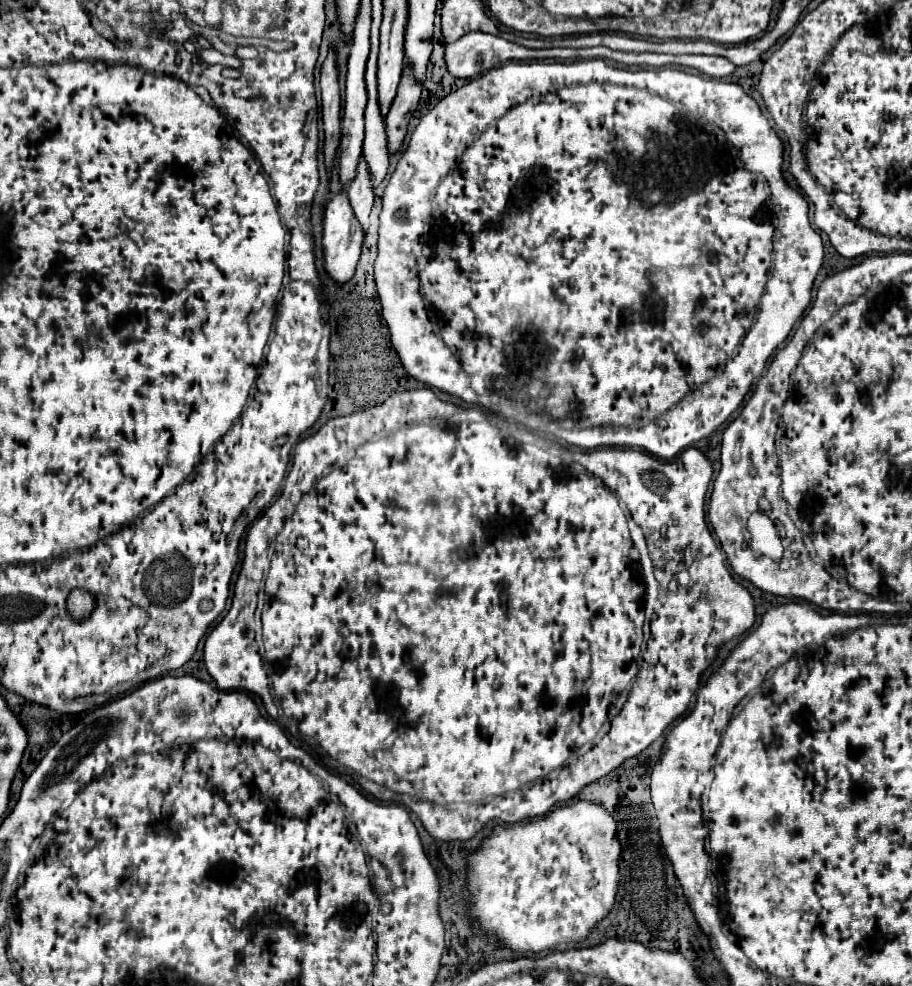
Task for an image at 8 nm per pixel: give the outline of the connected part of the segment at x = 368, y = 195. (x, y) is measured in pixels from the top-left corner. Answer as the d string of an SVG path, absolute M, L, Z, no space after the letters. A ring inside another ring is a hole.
M363 155L359 157L359 167L355 171L355 183L351 183L351 187L347 189L347 195L349 195L351 207L355 211L355 217L359 219L363 229L367 231L369 213L371 213L375 193L371 189L371 171L367 171L367 161L363 159Z

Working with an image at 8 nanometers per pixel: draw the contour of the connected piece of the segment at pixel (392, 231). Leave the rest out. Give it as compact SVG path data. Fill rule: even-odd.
M579 59L573 63L561 63L561 61L513 63L511 61L503 67L491 69L487 75L481 75L465 83L457 91L449 93L447 97L443 97L429 113L421 117L419 125L415 127L409 139L407 149L401 153L401 159L397 161L397 167L391 175L391 179L395 181L389 179L385 187L383 209L379 215L381 225L379 225L379 255L375 259L375 283L379 289L383 317L391 331L391 345L397 349L407 373L417 381L425 383L427 387L447 391L467 403L483 403L487 409L497 411L503 417L509 417L531 431L551 433L557 439L563 439L569 445L575 445L581 449L631 447L631 449L645 449L647 453L657 455L661 459L673 459L685 447L689 447L691 443L697 443L699 439L709 437L727 421L727 417L741 405L751 385L757 383L757 379L761 377L765 363L775 351L775 347L789 337L795 321L803 315L803 311L811 303L813 279L823 263L823 243L819 233L815 233L815 229L811 227L809 203L805 201L799 189L793 189L783 179L783 149L785 149L783 141L779 139L777 131L771 127L769 119L761 113L757 101L751 95L747 95L741 85L735 85L735 83L725 83L719 79L711 79L711 77L688 73L673 67L631 71L631 69L609 65L603 59ZM607 151L615 151L619 161L623 163L633 161L633 165L615 167L615 159L611 163L611 157L607 155ZM639 163L643 163L643 167L649 167L645 175L639 173ZM751 171L761 173L765 179ZM733 219L739 221L741 227L731 223ZM428 228L431 237L425 243L421 271L419 271L417 267L417 253L421 251L419 239Z

